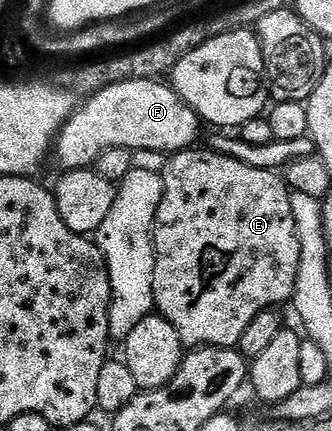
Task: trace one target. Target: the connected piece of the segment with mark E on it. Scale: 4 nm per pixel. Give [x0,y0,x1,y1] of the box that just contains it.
[152,146,300,349]

